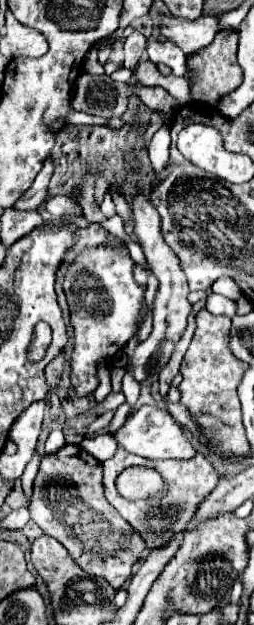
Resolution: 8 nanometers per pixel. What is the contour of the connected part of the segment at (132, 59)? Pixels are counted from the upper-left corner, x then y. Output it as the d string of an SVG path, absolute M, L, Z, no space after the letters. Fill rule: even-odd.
M132 33L124 43L124 67L134 69L144 49L146 49L146 37L142 33Z

